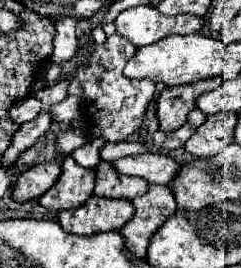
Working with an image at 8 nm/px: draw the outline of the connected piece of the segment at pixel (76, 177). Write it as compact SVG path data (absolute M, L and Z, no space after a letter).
M66 157L58 181L40 197L40 205L56 211L76 209L92 195L94 179L96 171L84 169L76 165L72 157Z

